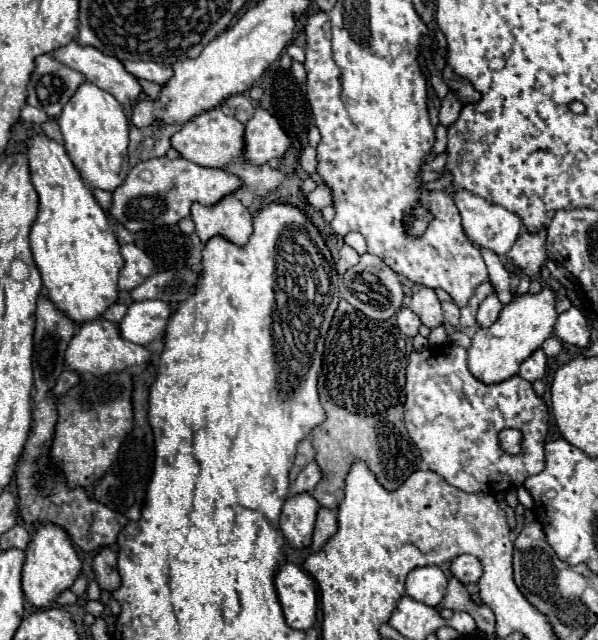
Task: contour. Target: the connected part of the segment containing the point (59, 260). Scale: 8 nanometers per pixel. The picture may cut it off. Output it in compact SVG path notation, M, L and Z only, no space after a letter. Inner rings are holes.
M35 134L25 140L25 148L31 182L39 196L39 212L29 242L47 298L73 322L95 320L115 304L119 294L117 278L123 258L111 222L61 144L45 134Z

